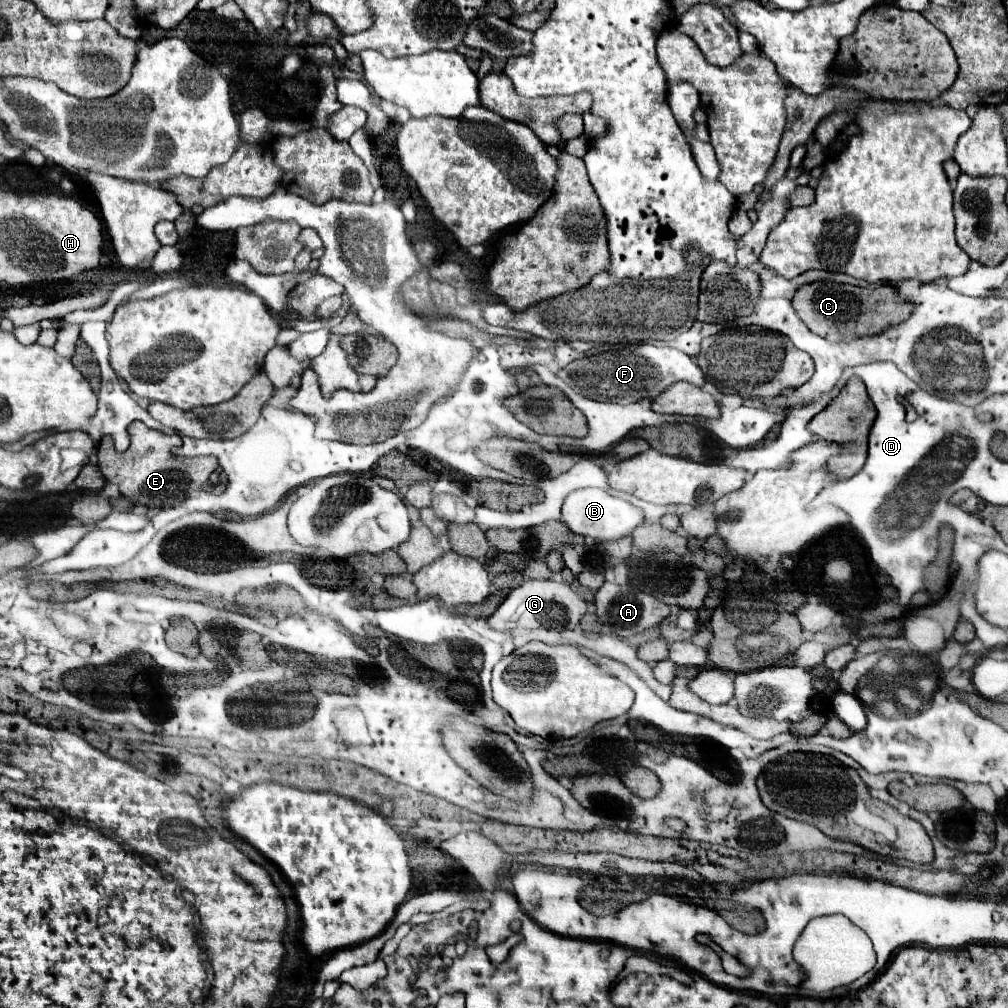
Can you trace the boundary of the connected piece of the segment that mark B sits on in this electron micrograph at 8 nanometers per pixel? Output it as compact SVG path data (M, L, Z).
M582 488L582 490L572 492L564 500L564 504L562 504L562 520L566 522L566 526L574 534L590 536L596 542L604 542L604 540L620 540L622 536L630 536L634 532L634 528L638 528L646 520L646 516L638 506L630 504L628 500L616 498L616 496L608 494L606 490Z

